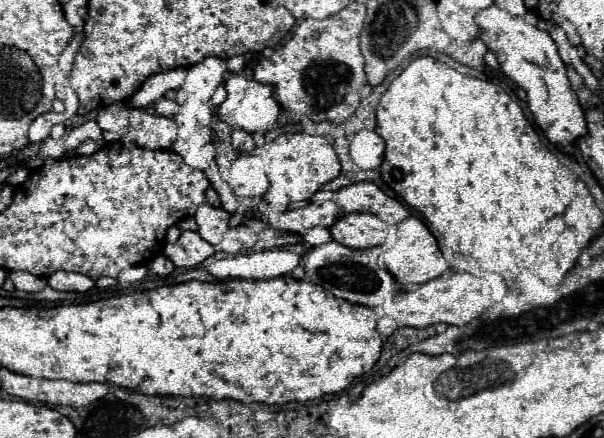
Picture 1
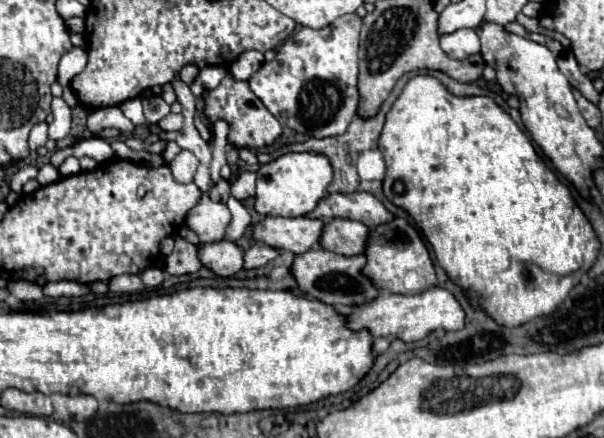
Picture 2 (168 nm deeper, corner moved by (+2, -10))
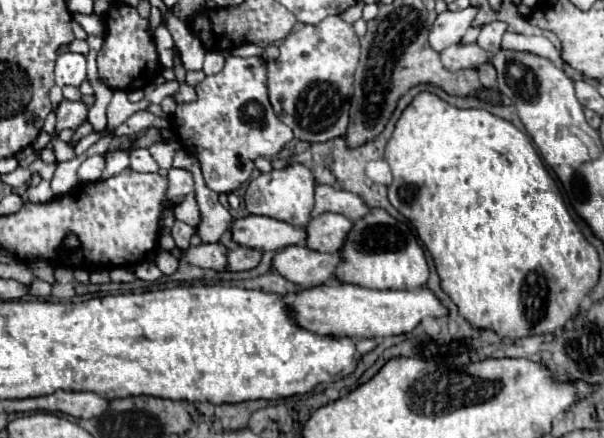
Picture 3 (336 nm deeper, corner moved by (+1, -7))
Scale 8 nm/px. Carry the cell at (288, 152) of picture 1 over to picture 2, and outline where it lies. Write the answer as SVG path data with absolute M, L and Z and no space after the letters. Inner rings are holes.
M288 152L280 158L262 164L256 178L256 202L254 210L262 216L306 216L326 196L326 188L332 184L334 168L324 154L316 152Z

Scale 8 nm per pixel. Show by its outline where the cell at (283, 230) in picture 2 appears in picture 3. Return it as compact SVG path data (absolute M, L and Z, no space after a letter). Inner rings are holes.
M247 215L237 219L231 227L233 241L251 249L261 251L277 251L289 245L303 243L307 233L305 229L297 229L289 223L261 217L261 215Z

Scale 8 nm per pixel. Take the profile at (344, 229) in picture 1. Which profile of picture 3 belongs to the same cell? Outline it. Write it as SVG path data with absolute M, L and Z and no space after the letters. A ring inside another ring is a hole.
M321 213L307 223L305 245L317 253L337 253L345 241L345 233L349 233L351 227L353 223L347 217L337 213Z

